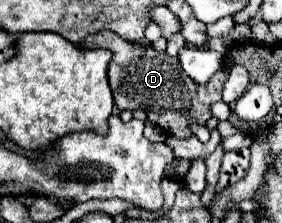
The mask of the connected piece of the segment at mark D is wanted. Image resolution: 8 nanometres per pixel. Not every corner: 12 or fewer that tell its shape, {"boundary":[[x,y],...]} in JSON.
{"boundary":[[88,36],[108,48],[108,82],[120,110],[144,110],[176,138],[188,118],[206,124],[228,68],[196,84],[178,58],[122,40]]}

